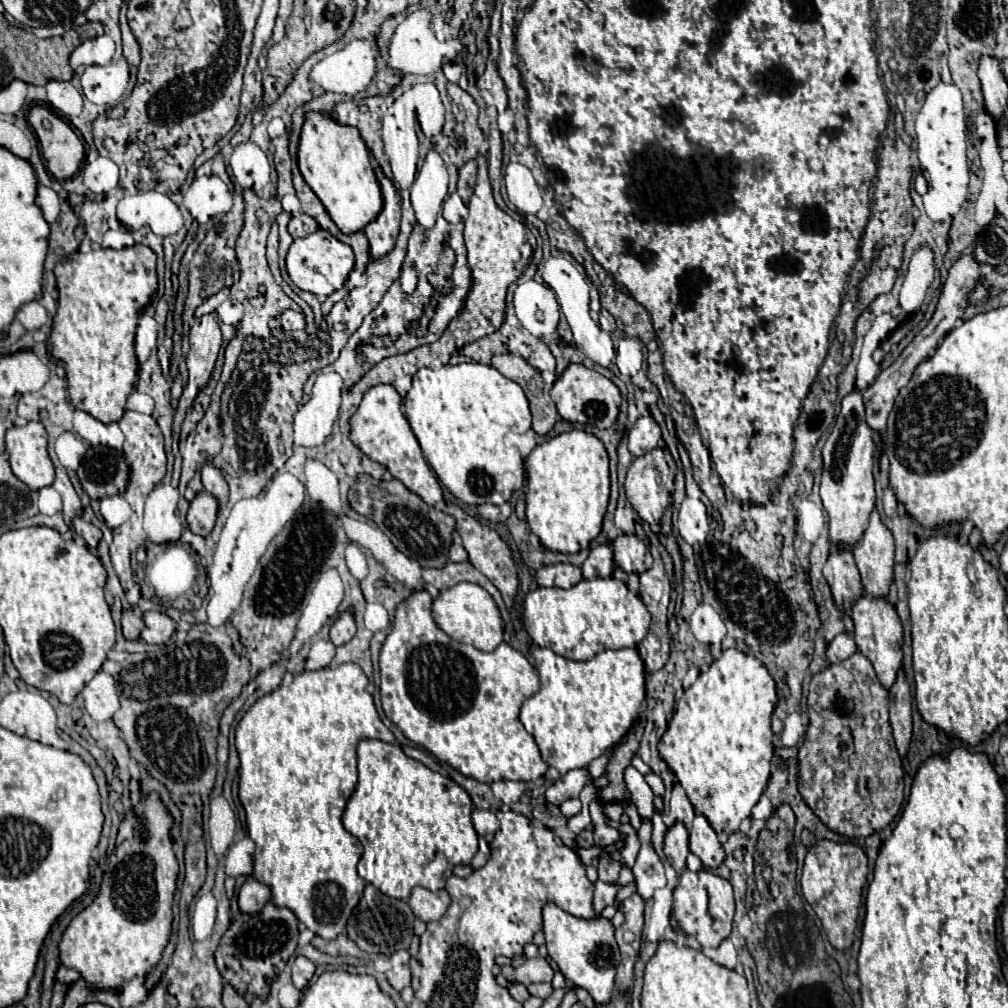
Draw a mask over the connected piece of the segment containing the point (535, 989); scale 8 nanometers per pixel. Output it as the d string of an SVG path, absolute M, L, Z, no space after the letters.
M533 983L533 985L529 985L527 989L529 989L529 993L531 993L531 995L541 997L541 999L547 999L547 997L553 993L551 983Z

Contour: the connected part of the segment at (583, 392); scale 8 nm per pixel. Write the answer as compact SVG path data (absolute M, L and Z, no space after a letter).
M571 363L553 383L551 389L551 399L557 405L557 411L563 419L571 423L581 423L581 425L593 425L599 429L607 429L615 423L619 415L619 405L621 405L621 393L613 381L603 377L601 373L587 369L585 365Z

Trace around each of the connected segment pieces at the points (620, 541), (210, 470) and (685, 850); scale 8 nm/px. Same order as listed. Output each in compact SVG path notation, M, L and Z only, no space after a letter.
M621 535L611 545L615 551L615 563L625 573L643 573L651 569L651 553L645 543L639 541L635 535Z
M207 463L201 467L201 479L203 479L203 487L205 491L213 493L219 501L223 501L227 495L229 495L229 489L227 489L227 481L221 473L221 469L217 469L215 465Z
M675 823L667 833L665 833L665 857L669 865L677 871L677 877L685 871L685 861L689 855L689 833L683 823Z

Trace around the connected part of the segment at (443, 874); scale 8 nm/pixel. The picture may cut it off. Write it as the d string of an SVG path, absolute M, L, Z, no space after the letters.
M363 739L357 747L359 781L345 807L343 825L363 845L359 875L373 883L381 893L395 899L409 899L413 887L421 885L429 891L439 891L451 877L457 865L469 865L477 853L477 831L471 821L473 801L469 793L453 779L427 769L423 763L407 757L399 745L379 739Z

